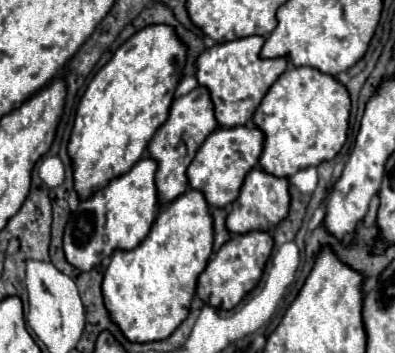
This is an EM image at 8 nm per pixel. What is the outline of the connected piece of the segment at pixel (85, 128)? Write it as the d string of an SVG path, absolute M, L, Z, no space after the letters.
M150 25L130 37L94 75L78 103L68 141L74 189L80 199L88 199L142 159L146 145L168 119L180 81L178 67L184 65L184 59L186 47L176 37L174 29L168 25Z

